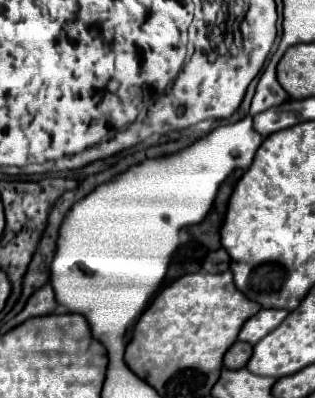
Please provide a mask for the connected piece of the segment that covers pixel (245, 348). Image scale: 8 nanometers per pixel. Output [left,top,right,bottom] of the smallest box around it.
[225,341,253,369]

